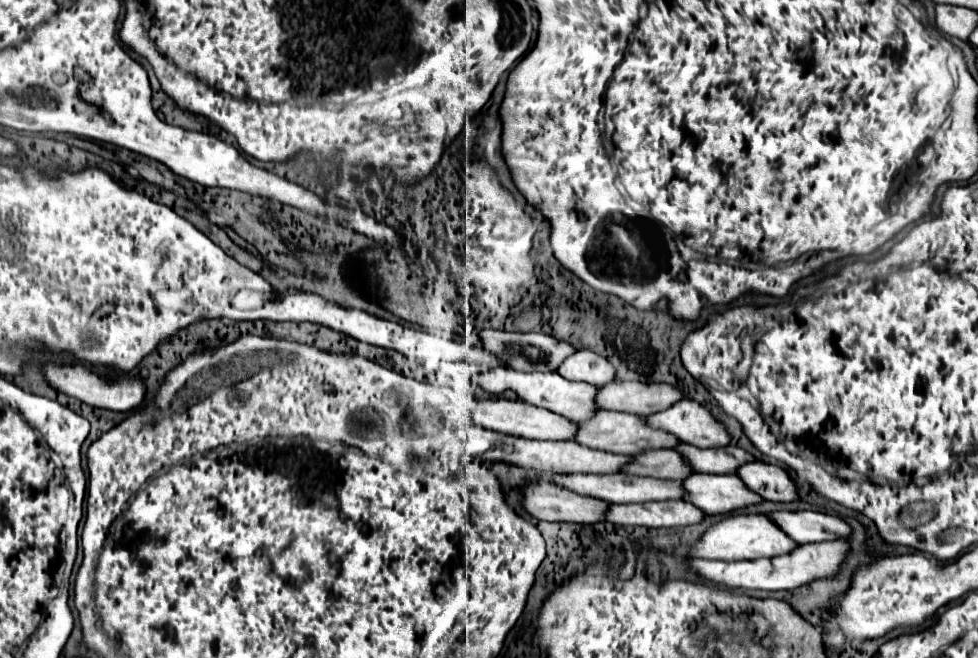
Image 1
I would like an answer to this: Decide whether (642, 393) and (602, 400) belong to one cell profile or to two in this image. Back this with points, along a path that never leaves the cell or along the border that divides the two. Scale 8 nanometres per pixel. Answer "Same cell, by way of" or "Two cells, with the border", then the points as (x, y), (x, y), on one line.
Same cell, by way of (622, 398)

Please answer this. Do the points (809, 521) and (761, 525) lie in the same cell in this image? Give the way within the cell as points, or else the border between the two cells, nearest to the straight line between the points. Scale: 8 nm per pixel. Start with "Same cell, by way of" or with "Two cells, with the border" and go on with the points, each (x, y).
Two cells, with the border (768, 515), (778, 527), (782, 528), (782, 531), (786, 532), (787, 536), (790, 536), (790, 539), (798, 542), (798, 545)

